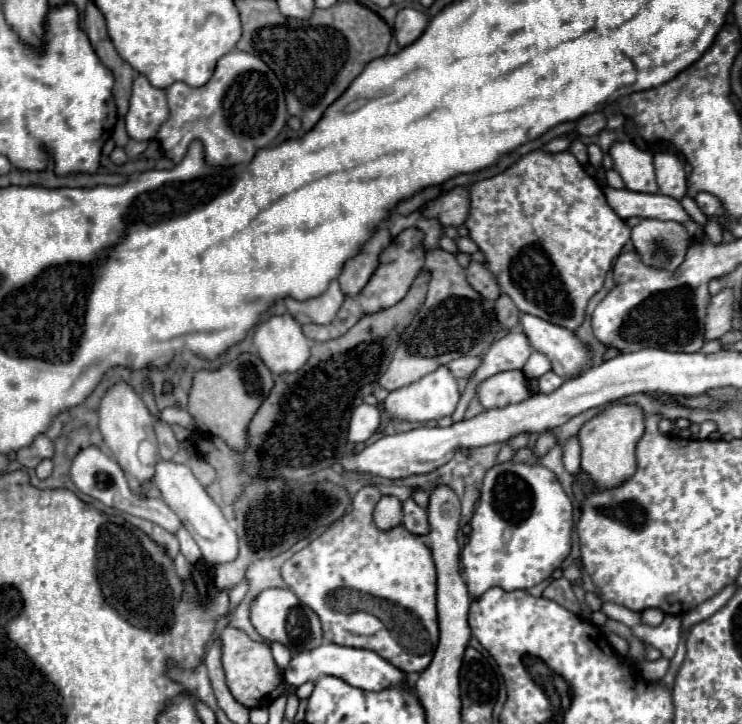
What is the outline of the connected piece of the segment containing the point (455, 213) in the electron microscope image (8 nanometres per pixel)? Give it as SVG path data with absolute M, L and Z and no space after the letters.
M455 187L453 191L437 197L425 207L427 217L437 217L445 227L459 227L469 217L469 191L465 187Z

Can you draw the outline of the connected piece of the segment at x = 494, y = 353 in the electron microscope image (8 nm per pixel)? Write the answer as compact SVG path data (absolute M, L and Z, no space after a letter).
M511 331L505 337L497 339L493 347L485 353L483 365L473 373L473 377L461 393L460 400L473 399L477 385L495 373L509 371L509 369L523 369L531 353L533 347L523 331Z

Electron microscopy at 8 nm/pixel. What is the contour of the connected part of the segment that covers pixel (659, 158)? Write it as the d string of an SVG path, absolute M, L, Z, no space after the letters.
M659 151L659 153L655 153L653 163L655 163L659 191L673 199L685 197L687 175L685 175L685 169L683 169L683 163L679 161L679 157L673 153Z

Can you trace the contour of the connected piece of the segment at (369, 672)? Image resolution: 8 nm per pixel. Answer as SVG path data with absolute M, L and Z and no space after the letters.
M323 643L317 649L297 653L285 669L285 681L293 687L299 687L307 681L317 681L321 675L339 677L339 679L347 681L349 685L365 689L365 691L383 691L387 687L395 687L405 681L405 673L401 673L389 661L381 659L377 653L367 651L367 649L343 647L343 645L335 645L335 643Z

